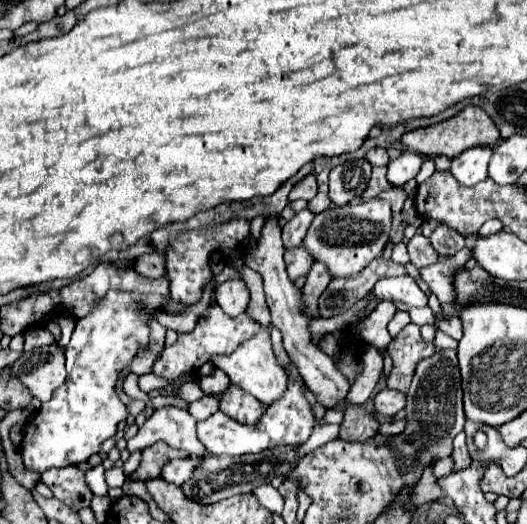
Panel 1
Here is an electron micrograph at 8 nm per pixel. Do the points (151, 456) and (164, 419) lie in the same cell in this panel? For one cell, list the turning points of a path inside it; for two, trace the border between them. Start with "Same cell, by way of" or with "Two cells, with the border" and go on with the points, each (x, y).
Two cells, with the border (140, 452), (154, 443), (165, 441), (170, 447), (189, 453), (189, 456)

